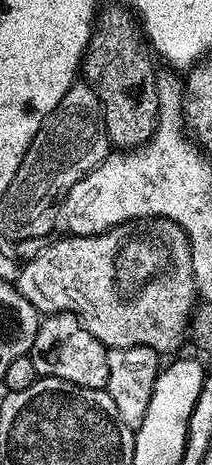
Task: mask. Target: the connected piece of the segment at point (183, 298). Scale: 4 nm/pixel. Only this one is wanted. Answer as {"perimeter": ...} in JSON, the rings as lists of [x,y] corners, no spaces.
{"perimeter":[[[143,219],[133,223],[121,223],[119,227],[113,227],[111,231],[105,231],[103,235],[72,235],[67,234],[66,239],[58,239],[55,243],[47,242],[39,255],[34,255],[30,260],[21,264],[18,272],[16,286],[21,295],[29,301],[35,309],[46,315],[77,315],[82,323],[105,347],[151,347],[154,351],[165,353],[169,347],[178,343],[178,338],[183,338],[184,330],[188,325],[188,318],[196,305],[196,288],[194,274],[191,271],[190,239],[185,231],[177,223],[170,219]]]}

